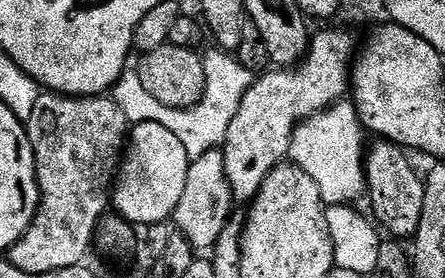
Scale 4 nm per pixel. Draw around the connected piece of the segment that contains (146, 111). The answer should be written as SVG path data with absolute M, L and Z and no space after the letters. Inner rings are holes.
M212 48L203 56L205 66L206 90L201 100L192 103L189 108L169 108L157 101L144 88L136 69L124 69L122 78L111 91L111 98L117 102L121 112L125 114L130 125L155 122L170 130L182 143L190 161L196 160L207 152L216 151L227 139L229 125L237 114L241 100L252 87L255 76L239 61L238 57L224 52L220 48Z

